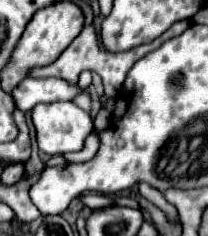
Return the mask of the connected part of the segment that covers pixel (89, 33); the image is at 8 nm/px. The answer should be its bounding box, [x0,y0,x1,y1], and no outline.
[33,20,191,96]

